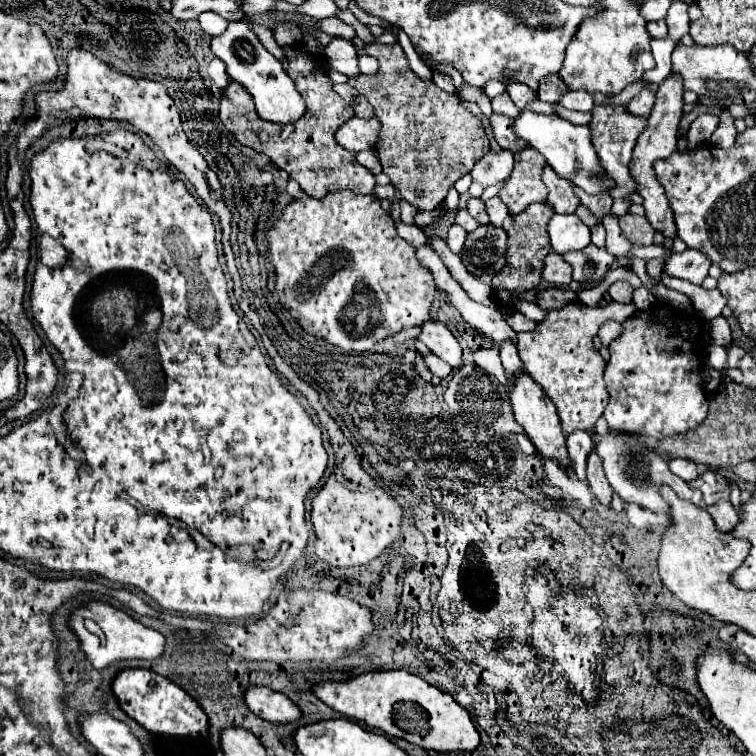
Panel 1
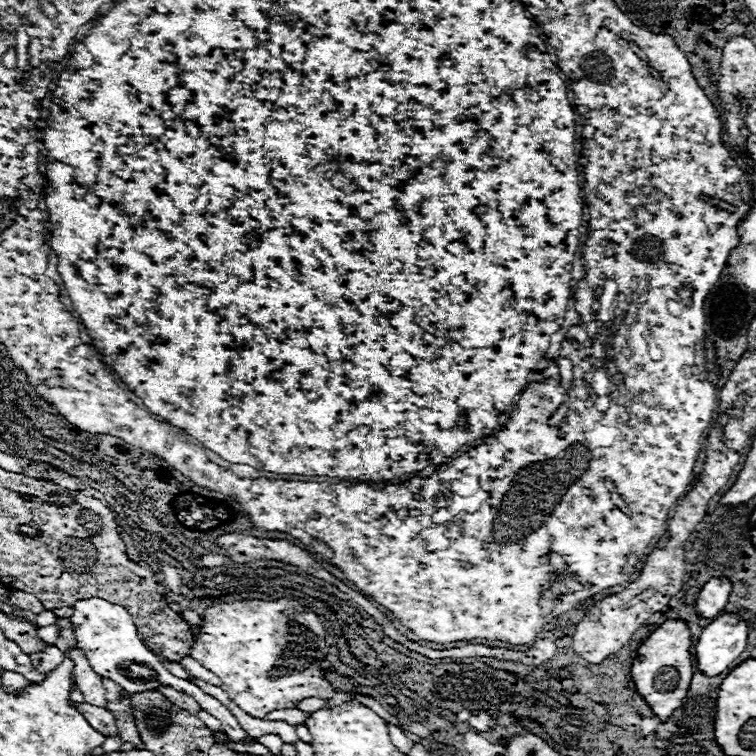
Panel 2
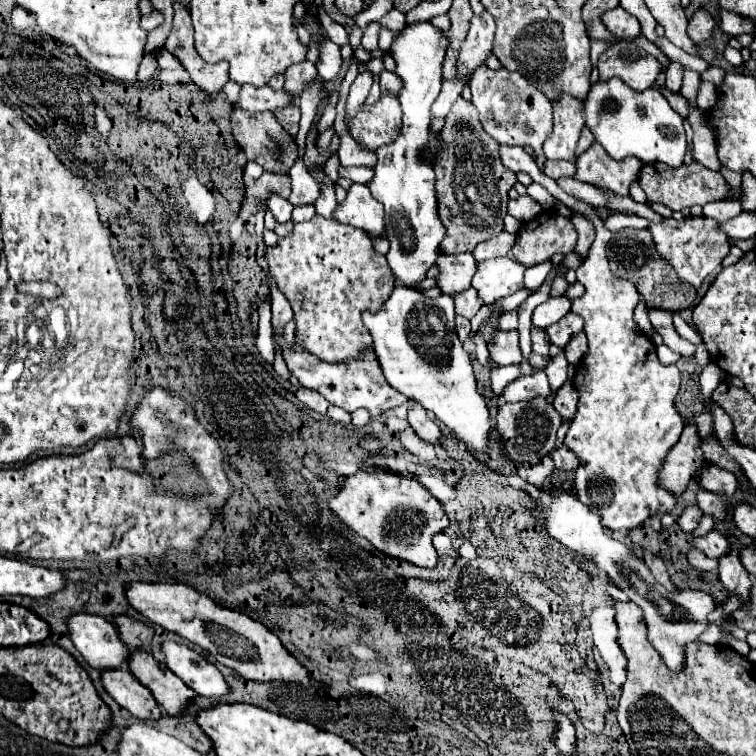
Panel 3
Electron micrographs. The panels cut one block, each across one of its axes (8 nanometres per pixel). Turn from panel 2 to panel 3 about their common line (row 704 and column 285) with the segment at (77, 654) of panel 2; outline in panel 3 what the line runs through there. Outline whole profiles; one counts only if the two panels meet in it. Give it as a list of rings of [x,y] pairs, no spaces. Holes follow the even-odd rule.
[[[242,86],[236,100],[236,106],[248,112],[276,112],[288,104],[292,104],[288,94],[284,94],[284,90],[272,90],[270,86]]]

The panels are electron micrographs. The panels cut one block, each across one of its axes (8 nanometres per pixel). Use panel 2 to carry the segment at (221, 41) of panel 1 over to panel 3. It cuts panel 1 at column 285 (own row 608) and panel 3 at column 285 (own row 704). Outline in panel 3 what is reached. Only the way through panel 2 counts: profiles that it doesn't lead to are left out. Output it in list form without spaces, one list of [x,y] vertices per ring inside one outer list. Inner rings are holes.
[[[270,196],[266,204],[268,204],[268,210],[274,214],[276,222],[288,222],[288,220],[290,220],[290,214],[292,214],[292,204],[290,204],[286,198],[276,198],[276,196]]]

